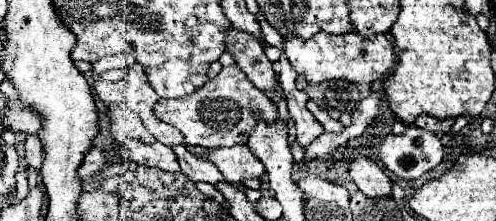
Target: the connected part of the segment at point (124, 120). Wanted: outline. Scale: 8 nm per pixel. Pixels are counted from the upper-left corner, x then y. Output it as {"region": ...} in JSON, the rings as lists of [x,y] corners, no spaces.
{"region":[[[113,103],[109,105],[111,111],[111,131],[115,141],[125,141],[125,139],[139,139],[143,143],[153,143],[155,137],[143,127],[141,117],[127,109],[123,103]]]}

